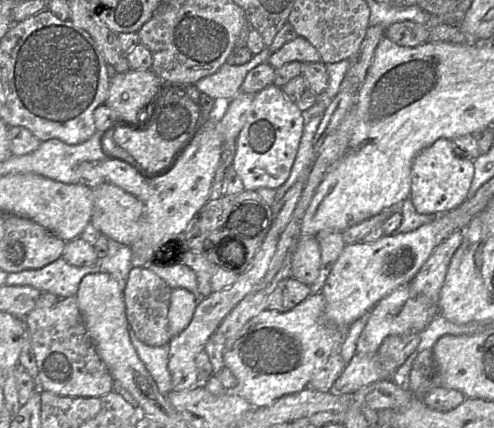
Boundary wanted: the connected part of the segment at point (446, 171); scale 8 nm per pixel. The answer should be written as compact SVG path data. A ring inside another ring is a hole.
M440 138L413 160L409 199L420 214L441 216L467 200L474 176L474 160L463 156L450 139Z

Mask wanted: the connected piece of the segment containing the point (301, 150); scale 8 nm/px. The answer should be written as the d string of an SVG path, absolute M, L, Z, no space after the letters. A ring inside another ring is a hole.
M323 115L310 119L304 118L304 130L300 140L297 155L286 182L276 189L275 200L281 200L286 192L301 178L307 178L316 158L314 136Z

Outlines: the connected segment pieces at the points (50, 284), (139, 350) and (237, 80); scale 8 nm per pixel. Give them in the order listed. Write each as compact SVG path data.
M60 257L40 269L8 273L5 285L27 285L54 294L61 299L75 296L83 277L98 272L103 271L97 263L91 266L76 267Z
M129 325L131 343L146 369L157 384L159 391L167 395L172 390L172 379L168 369L168 346L149 346L140 341Z
M264 48L245 64L231 65L226 62L214 74L200 79L194 85L200 93L207 94L217 104L227 106L240 93L247 73L259 64L269 64L267 61L270 54L269 49Z

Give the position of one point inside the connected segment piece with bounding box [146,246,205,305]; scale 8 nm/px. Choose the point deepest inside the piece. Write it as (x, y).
(177, 275)

